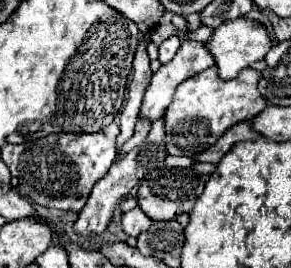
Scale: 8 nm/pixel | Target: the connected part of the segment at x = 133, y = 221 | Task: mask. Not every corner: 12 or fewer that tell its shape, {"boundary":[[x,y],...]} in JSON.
{"boundary":[[139,207],[121,217],[127,235],[139,237],[151,225]]}

